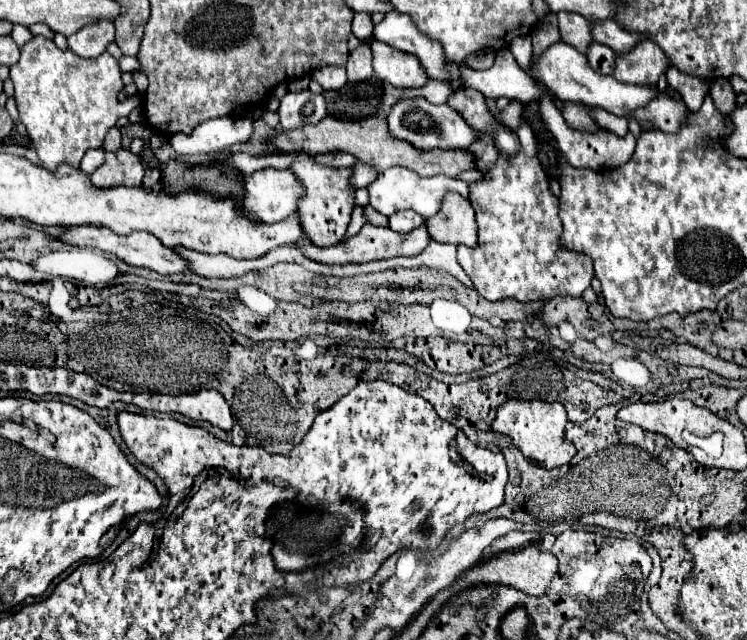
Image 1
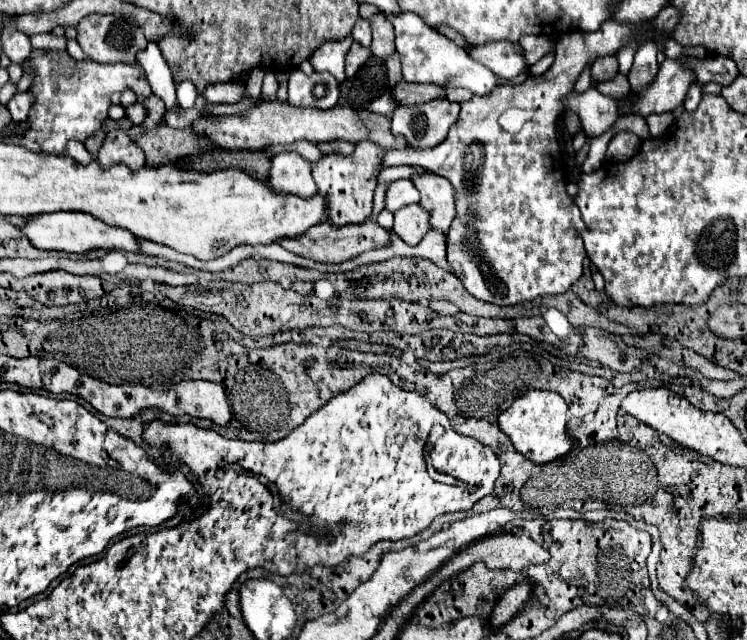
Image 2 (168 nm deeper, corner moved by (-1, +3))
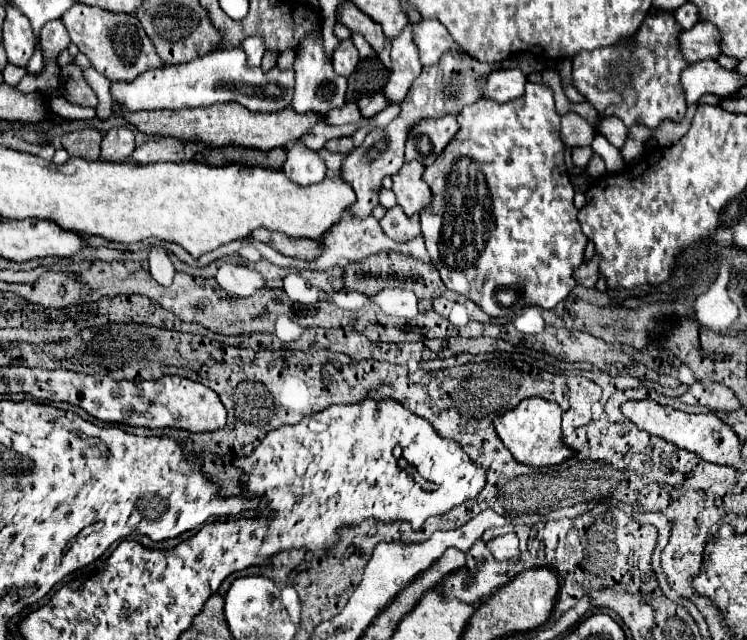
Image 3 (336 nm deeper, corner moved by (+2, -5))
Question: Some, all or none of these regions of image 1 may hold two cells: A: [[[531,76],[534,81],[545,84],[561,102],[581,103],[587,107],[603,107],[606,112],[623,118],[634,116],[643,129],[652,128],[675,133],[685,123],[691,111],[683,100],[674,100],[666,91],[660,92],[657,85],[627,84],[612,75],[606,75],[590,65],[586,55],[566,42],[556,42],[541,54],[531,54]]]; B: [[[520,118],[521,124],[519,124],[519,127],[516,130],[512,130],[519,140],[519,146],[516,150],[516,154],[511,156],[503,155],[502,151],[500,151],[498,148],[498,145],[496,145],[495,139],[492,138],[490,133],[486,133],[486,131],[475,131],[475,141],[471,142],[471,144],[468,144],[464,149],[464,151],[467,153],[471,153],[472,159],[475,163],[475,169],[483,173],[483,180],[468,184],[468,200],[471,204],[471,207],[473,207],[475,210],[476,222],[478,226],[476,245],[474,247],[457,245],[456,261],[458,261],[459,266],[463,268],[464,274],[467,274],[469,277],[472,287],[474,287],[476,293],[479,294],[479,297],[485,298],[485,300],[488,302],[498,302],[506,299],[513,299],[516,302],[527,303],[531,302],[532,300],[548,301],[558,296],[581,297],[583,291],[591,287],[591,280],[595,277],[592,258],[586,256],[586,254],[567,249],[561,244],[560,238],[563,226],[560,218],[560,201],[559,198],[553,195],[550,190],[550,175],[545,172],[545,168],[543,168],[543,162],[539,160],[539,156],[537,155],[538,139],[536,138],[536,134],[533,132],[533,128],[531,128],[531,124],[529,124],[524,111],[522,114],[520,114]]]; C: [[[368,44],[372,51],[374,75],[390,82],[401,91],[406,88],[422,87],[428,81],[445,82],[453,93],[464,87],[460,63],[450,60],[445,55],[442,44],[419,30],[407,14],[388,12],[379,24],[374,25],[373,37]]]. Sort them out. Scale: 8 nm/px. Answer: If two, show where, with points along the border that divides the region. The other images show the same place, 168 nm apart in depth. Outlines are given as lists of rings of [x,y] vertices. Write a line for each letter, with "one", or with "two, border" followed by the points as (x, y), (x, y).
A: two, border (661, 92), (644, 108), (640, 108), (633, 115)
B: one
C: two, border (373, 36), (385, 44), (411, 53), (424, 69), (429, 80)

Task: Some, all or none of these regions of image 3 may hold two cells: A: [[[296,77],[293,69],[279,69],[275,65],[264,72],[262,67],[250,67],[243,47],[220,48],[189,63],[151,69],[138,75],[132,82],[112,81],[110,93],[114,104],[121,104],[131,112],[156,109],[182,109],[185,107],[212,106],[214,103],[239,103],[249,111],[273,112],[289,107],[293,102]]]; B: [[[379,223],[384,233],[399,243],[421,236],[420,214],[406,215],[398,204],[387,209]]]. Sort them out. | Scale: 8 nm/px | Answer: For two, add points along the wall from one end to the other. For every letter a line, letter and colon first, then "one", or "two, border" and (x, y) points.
A: one
B: one

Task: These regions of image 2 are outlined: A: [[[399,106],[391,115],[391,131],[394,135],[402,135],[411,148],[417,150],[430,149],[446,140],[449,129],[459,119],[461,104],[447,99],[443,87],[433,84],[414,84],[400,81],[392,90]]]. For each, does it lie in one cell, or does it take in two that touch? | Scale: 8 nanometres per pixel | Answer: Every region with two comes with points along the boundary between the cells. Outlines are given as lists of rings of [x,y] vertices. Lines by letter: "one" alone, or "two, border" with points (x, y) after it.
A: two, border (446, 98), (437, 97), (419, 103), (399, 104)

